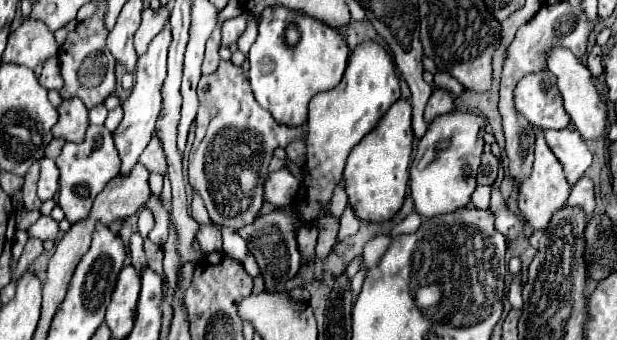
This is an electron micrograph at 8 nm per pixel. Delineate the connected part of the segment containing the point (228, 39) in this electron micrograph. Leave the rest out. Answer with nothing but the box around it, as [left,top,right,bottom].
[221,16,245,47]

